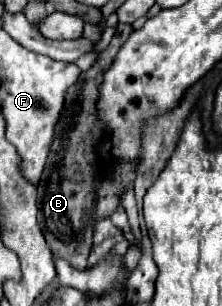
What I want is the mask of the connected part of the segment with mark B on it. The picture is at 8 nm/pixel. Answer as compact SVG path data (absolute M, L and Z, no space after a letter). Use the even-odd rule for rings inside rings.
M118 24L116 36L108 44L106 52L100 52L96 64L82 72L78 84L70 86L66 92L64 110L60 114L56 136L50 146L50 158L46 160L46 170L38 182L38 224L42 234L54 254L54 258L64 258L78 270L88 268L88 254L92 248L92 230L88 214L94 206L94 138L98 136L98 118L96 118L96 102L98 102L98 86L102 84L104 70L112 64L120 46L132 32L130 24Z

